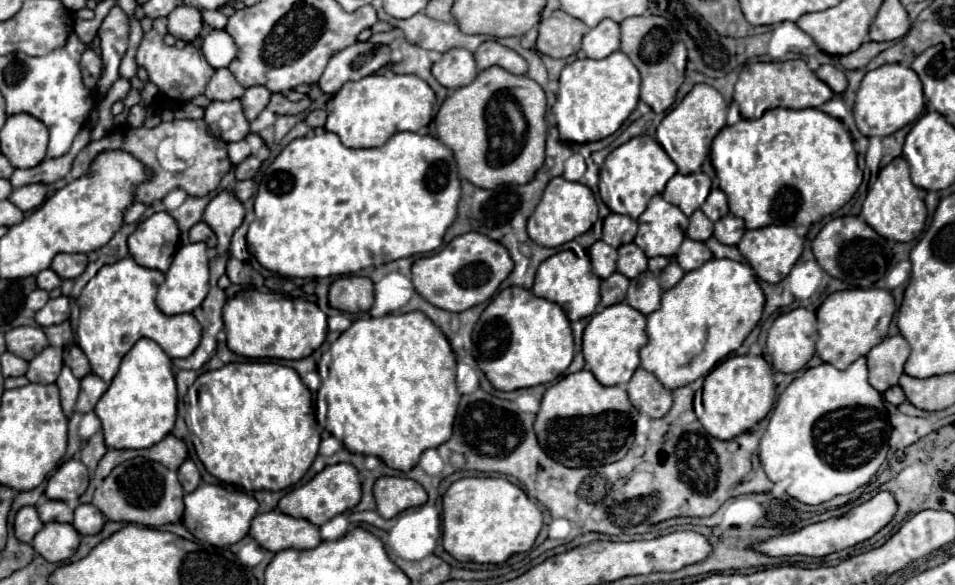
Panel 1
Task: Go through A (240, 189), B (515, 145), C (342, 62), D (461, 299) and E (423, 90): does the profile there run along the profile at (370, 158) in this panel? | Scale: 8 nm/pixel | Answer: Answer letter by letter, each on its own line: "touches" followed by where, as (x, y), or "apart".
A: touches (255, 190)
B: touches (452, 154)
C: apart
D: touches (431, 252)
E: touches (367, 147)

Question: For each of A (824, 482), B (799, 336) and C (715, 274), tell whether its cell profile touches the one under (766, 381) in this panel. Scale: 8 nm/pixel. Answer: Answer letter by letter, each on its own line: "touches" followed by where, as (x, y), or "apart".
A: touches (770, 410)
B: touches (771, 364)
C: touches (715, 366)

